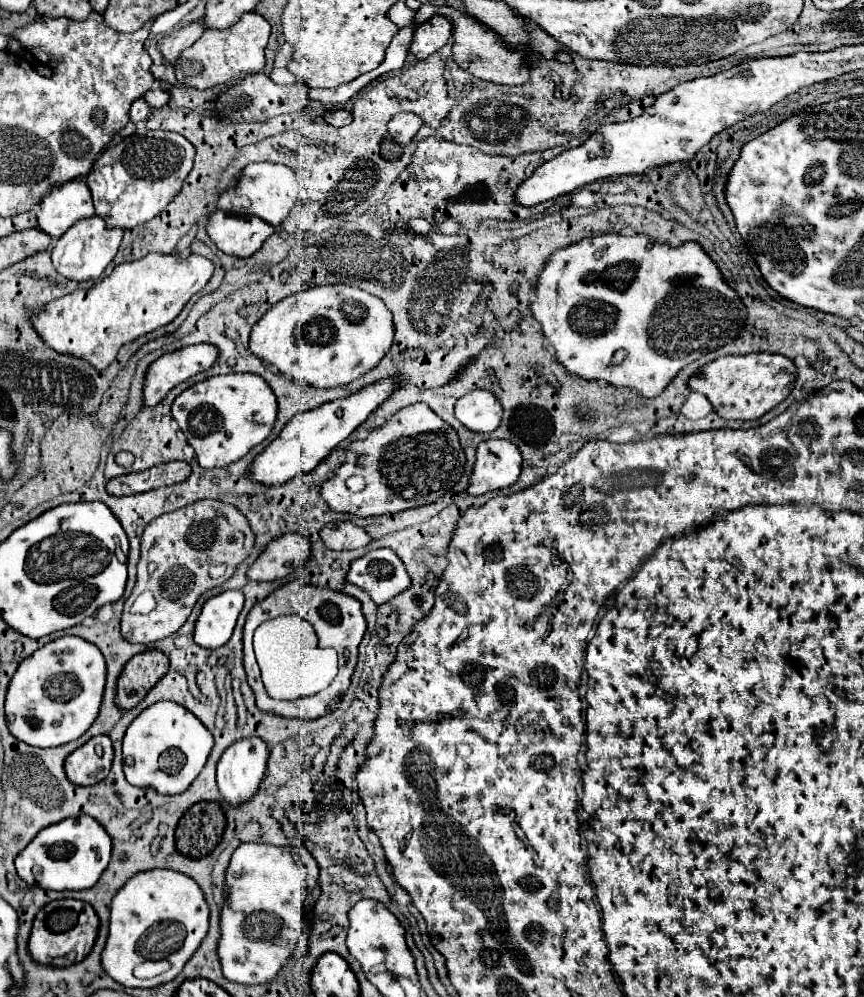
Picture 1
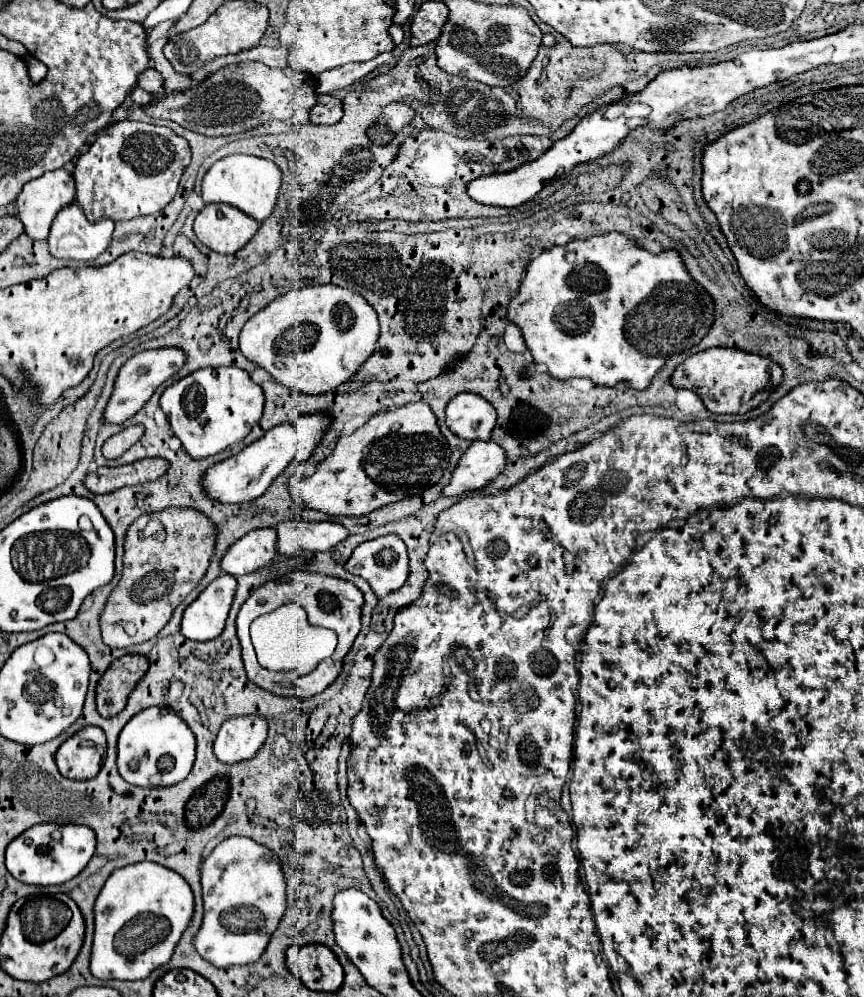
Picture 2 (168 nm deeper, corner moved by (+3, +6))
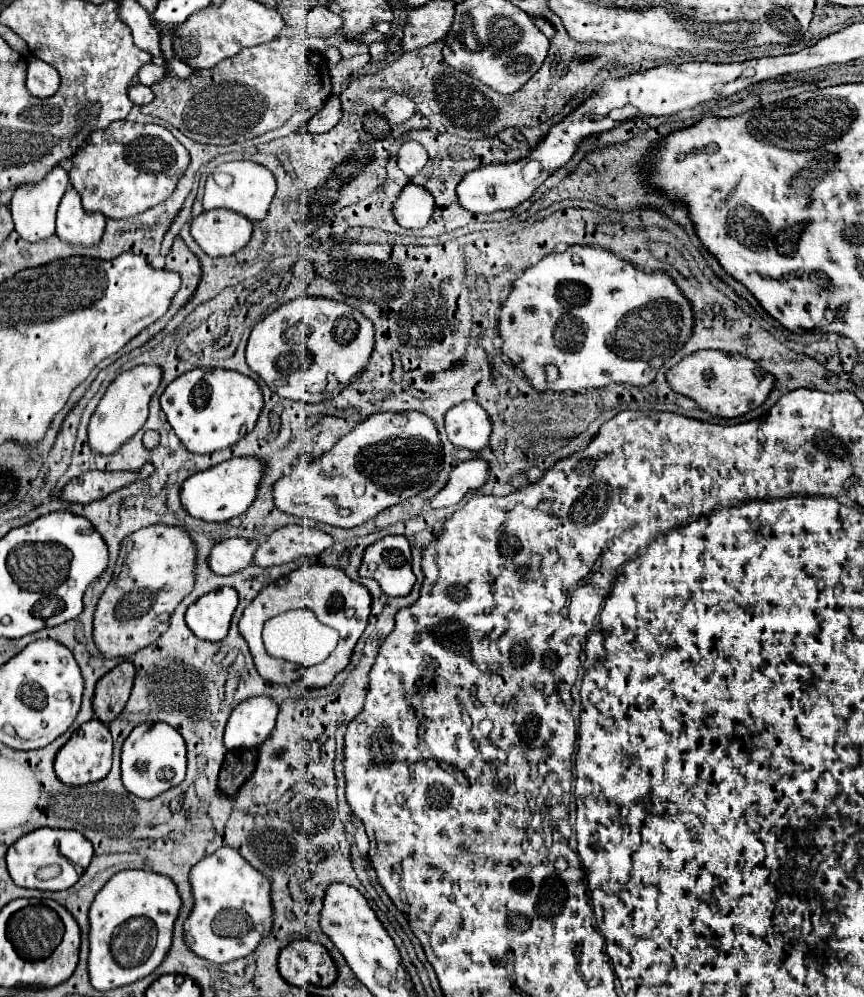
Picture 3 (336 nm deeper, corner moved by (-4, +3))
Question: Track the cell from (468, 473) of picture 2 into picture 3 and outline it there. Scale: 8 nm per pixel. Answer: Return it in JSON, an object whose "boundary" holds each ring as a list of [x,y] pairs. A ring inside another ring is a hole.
{"boundary":[[[481,458],[457,464],[449,474],[447,484],[429,500],[429,506],[447,508],[459,504],[467,492],[481,488],[487,476],[489,476],[489,464]]]}

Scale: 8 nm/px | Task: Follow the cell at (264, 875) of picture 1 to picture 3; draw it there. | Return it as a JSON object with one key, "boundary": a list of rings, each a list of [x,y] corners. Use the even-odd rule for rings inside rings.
{"boundary":[[[219,848],[191,868],[193,910],[183,924],[185,942],[193,954],[213,964],[251,954],[271,930],[271,882],[259,874],[235,848]]]}

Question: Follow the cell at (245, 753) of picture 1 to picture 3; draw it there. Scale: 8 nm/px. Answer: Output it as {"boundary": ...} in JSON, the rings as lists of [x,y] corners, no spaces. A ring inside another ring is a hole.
{"boundary":[[[255,696],[243,700],[235,706],[225,726],[225,746],[233,748],[253,748],[261,746],[275,728],[277,702],[271,698]]]}

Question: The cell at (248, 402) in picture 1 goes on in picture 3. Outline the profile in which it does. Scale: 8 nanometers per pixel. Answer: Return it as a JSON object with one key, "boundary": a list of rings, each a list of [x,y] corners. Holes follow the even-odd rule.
{"boundary":[[[193,368],[175,378],[159,398],[167,422],[189,452],[211,454],[229,448],[249,434],[263,408],[263,396],[255,380],[223,368]]]}

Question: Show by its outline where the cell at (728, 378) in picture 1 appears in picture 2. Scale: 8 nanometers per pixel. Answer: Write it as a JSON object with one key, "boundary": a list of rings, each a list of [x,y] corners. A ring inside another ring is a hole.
{"boundary":[[[714,347],[688,357],[672,373],[672,385],[692,389],[700,395],[710,413],[748,413],[764,403],[782,383],[782,367],[768,359],[738,349]]]}

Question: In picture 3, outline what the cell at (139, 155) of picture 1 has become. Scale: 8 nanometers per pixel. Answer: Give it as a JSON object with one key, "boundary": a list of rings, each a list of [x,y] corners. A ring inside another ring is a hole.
{"boundary":[[[117,120],[105,130],[91,132],[87,144],[71,156],[69,180],[87,212],[101,212],[105,218],[119,220],[137,216],[167,200],[187,166],[187,150],[167,128]]]}

